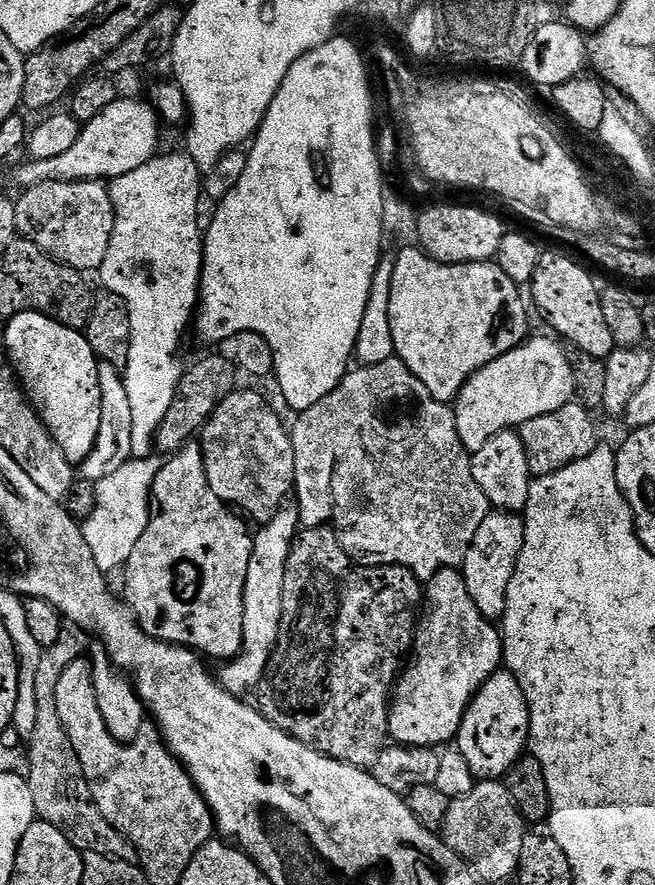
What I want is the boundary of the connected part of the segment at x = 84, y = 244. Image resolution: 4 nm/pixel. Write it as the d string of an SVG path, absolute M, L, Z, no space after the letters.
M47 180L45 184L31 185L21 194L16 205L16 231L23 239L34 242L47 256L68 264L85 274L98 270L106 258L110 238L114 232L114 206L108 193L109 185L98 180Z

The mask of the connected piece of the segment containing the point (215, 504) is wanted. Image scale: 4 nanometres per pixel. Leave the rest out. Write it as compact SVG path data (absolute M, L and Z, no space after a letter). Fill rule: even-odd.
M189 442L185 444L179 452L169 455L167 459L165 459L164 465L158 471L157 477L154 478L154 482L152 484L151 507L154 511L151 513L149 518L149 525L146 526L146 532L142 535L142 538L138 539L138 544L134 546L133 554L130 555L128 563L122 568L122 575L124 574L124 592L122 591L123 599L126 601L128 607L132 609L132 615L136 617L136 621L140 624L140 629L142 629L147 636L152 636L156 640L164 640L168 644L182 644L184 647L191 648L203 654L205 657L214 656L216 659L220 660L219 662L227 662L235 658L235 656L240 653L242 646L244 645L244 591L246 590L246 570L250 570L250 558L252 557L252 542L254 536L251 531L248 533L248 528L244 525L244 523L246 523L245 517L233 511L229 505L224 503L222 498L218 498L218 494L214 494L214 490L210 490L210 482L204 473L204 455L202 454L199 443Z

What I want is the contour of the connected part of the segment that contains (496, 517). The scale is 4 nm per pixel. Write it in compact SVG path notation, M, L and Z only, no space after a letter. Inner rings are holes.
M489 511L482 526L478 526L478 534L474 534L474 542L466 554L462 571L466 590L470 590L470 598L474 598L474 606L478 606L478 610L482 610L484 617L490 621L499 621L504 615L506 590L510 586L510 578L514 578L514 566L518 566L523 541L524 517L514 512Z

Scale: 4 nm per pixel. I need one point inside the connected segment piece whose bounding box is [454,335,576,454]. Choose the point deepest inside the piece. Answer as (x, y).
(535, 378)

